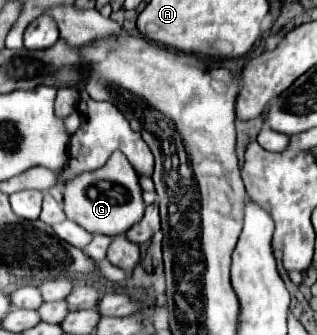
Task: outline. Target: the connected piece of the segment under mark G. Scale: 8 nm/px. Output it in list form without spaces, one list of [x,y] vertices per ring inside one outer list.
[[[115,151],[101,169],[83,173],[67,181],[63,195],[67,219],[75,221],[89,233],[103,233],[111,237],[125,233],[129,227],[141,221],[141,215],[145,211],[137,171],[131,167],[125,155],[121,155],[121,151]]]

